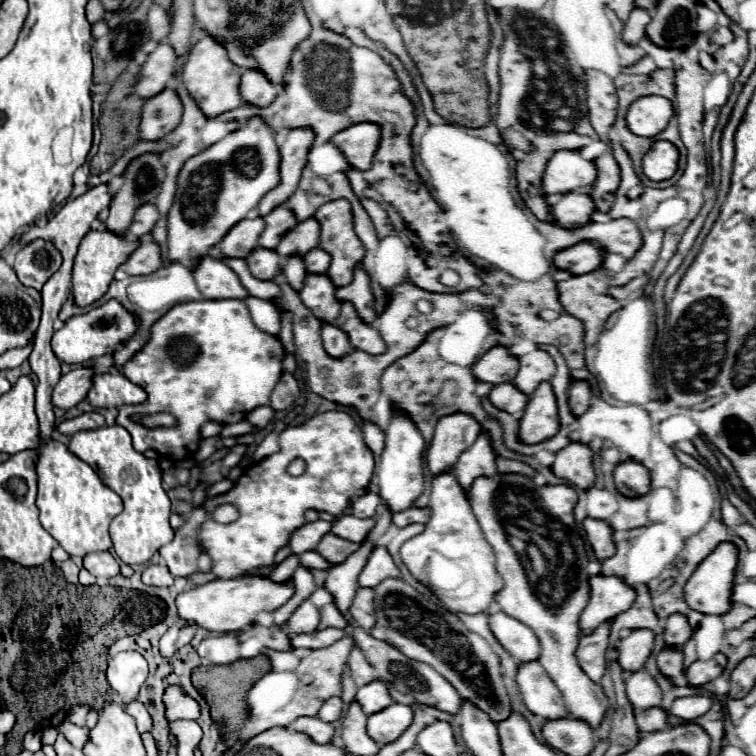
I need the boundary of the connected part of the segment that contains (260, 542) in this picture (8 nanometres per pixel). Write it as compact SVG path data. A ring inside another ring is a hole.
M326 411L326 413L314 415L300 427L284 429L280 433L280 451L278 453L248 467L228 493L216 495L206 501L206 521L200 527L198 541L202 541L202 547L212 557L212 573L216 577L228 579L228 577L240 577L246 573L254 573L260 567L274 565L276 551L288 543L294 529L298 529L300 525L306 523L304 516L306 509L328 511L334 517L342 515L346 505L356 501L356 497L362 497L364 493L368 493L372 475L374 475L374 453L368 449L368 445L364 445L362 427L350 413ZM294 457L302 457L306 461L306 473L300 477L292 477L286 473L286 465ZM224 503L232 503L238 509L240 515L234 523L214 521L214 517L212 517L214 509Z

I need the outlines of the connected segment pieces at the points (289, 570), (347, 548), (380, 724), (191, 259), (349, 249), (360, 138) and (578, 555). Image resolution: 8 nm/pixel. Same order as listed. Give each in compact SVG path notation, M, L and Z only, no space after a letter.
M288 555L282 563L278 563L274 569L272 569L272 573L270 573L270 579L272 581L278 581L278 583L282 583L282 581L286 581L286 579L290 579L290 575L296 571L296 567L298 567L298 555Z
M326 533L320 541L320 545L316 547L316 551L328 559L330 563L342 563L346 561L346 557L358 549L358 543L352 541L344 541L342 537L336 537L334 533Z
M392 703L388 709L368 717L368 735L380 745L392 743L408 729L408 725L412 725L412 717L412 707Z
M250 117L240 129L232 131L226 139L210 145L206 151L190 157L178 173L178 189L174 205L168 213L168 257L170 261L184 263L194 269L198 259L208 253L240 219L248 217L262 197L280 181L280 153L276 153L276 137L270 125L260 117Z
M344 199L330 201L328 205L322 205L316 211L314 217L320 221L320 227L322 227L322 231L320 231L320 247L332 255L328 275L332 277L336 287L348 285L352 281L354 267L360 265L362 259L364 259L364 245L360 245L360 239L356 237L356 233L352 229L352 209L350 209L348 201L344 201Z
M366 121L364 125L342 129L340 133L336 133L336 137L332 137L332 143L342 149L354 169L366 171L372 167L372 159L380 145L380 133L380 125L368 125Z
M504 473L494 479L478 477L468 491L468 501L482 527L486 541L492 545L496 553L496 571L504 581L504 587L494 597L496 603L506 615L522 621L536 633L542 647L538 661L552 677L556 687L562 691L570 715L590 723L592 729L598 727L604 717L604 711L608 709L608 697L602 685L594 683L584 673L584 669L580 669L576 661L576 645L580 641L580 613L588 605L588 593L590 593L590 583L588 583L590 577L586 573L588 555L584 541L576 531L576 519L574 519L574 507L578 503L576 489L570 485L542 485L528 489L526 475Z

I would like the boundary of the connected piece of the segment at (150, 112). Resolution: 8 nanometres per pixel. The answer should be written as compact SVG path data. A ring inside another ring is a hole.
M164 89L158 95L146 99L142 105L140 137L142 139L162 139L182 121L184 105L174 89Z

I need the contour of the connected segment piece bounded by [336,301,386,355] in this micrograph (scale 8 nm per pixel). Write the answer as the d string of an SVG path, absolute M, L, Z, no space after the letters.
M348 301L342 303L342 311L336 319L336 325L348 333L352 347L362 349L366 353L384 353L386 345L378 333L378 329L374 329L372 325L364 325L364 321L360 321L360 317L356 317L356 309L352 309L352 305L348 305Z

